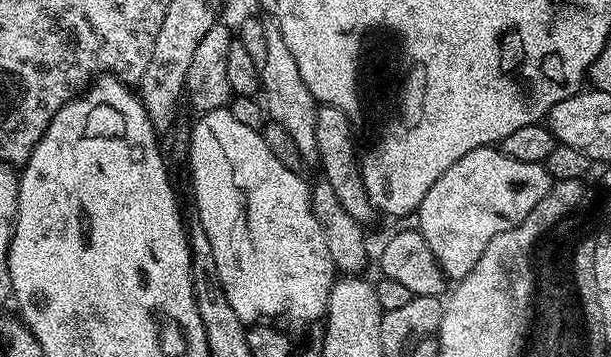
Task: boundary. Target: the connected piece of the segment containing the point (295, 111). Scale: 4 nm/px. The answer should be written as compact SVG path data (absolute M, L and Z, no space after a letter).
M269 22L265 24L265 37L267 38L267 58L259 65L261 70L260 91L265 92L263 108L268 119L279 126L283 126L288 134L291 134L292 141L299 148L306 165L318 163L317 147L315 146L315 118L317 117L318 101L314 100L311 90L303 82L299 75L299 65L296 64L291 49L287 42L283 42L283 34L277 29L276 24Z

